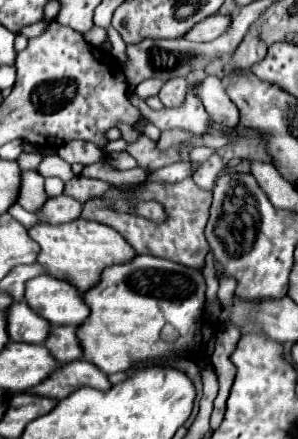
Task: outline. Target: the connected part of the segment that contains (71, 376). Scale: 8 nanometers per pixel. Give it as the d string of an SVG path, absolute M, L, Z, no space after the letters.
M81 358L81 360L75 360L71 364L61 366L59 370L55 370L55 374L49 376L43 382L43 386L35 386L31 392L39 394L39 396L49 396L49 398L61 400L83 386L91 386L97 390L109 390L111 382L95 364Z

